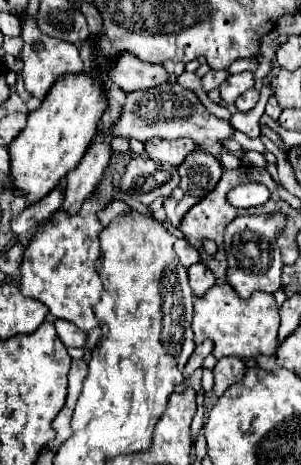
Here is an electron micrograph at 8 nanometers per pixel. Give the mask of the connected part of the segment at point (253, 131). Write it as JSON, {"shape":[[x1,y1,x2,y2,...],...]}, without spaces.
{"shape":[[265,84,261,88,261,98,257,102,257,106,251,110,251,112,235,112,231,116,231,124,235,130,247,134,249,138,257,138,261,136,261,128,259,128,259,118,263,116,265,112,265,104,267,104,267,98,273,94,273,90]]}

